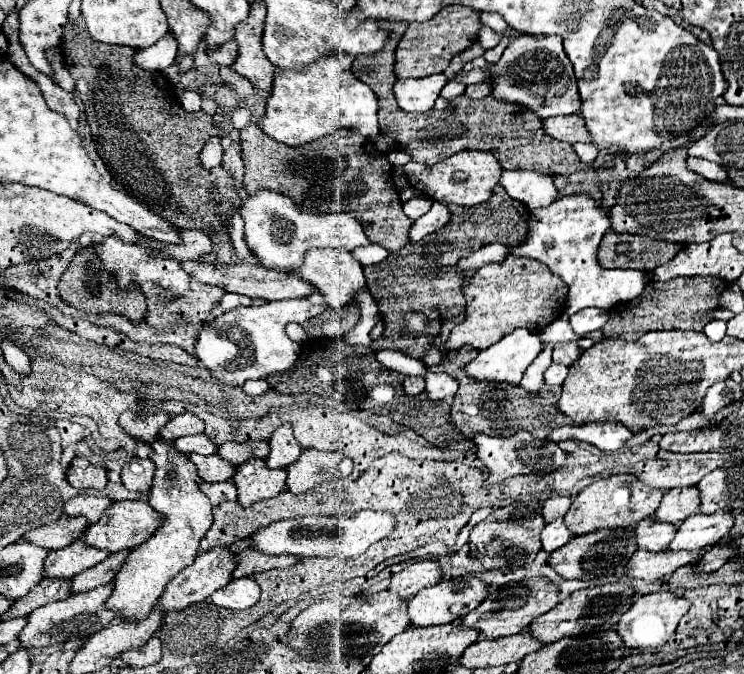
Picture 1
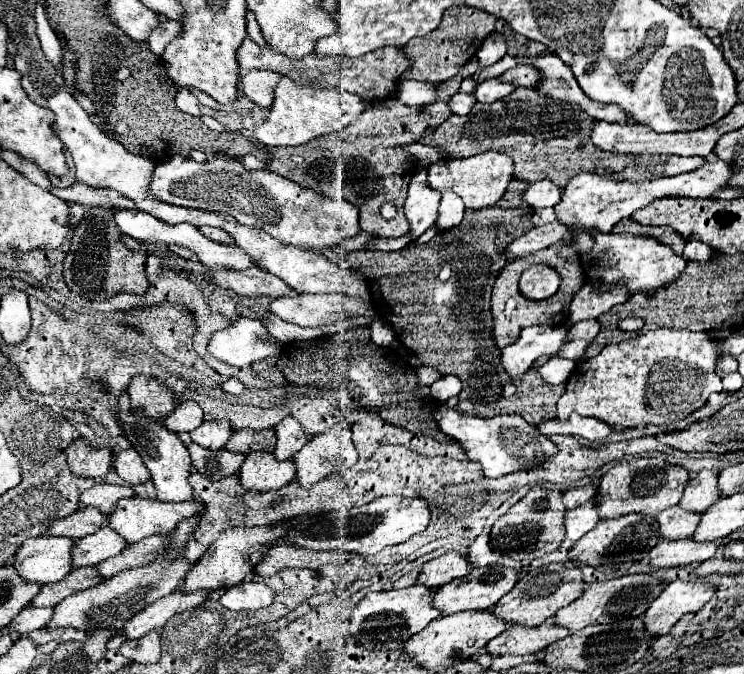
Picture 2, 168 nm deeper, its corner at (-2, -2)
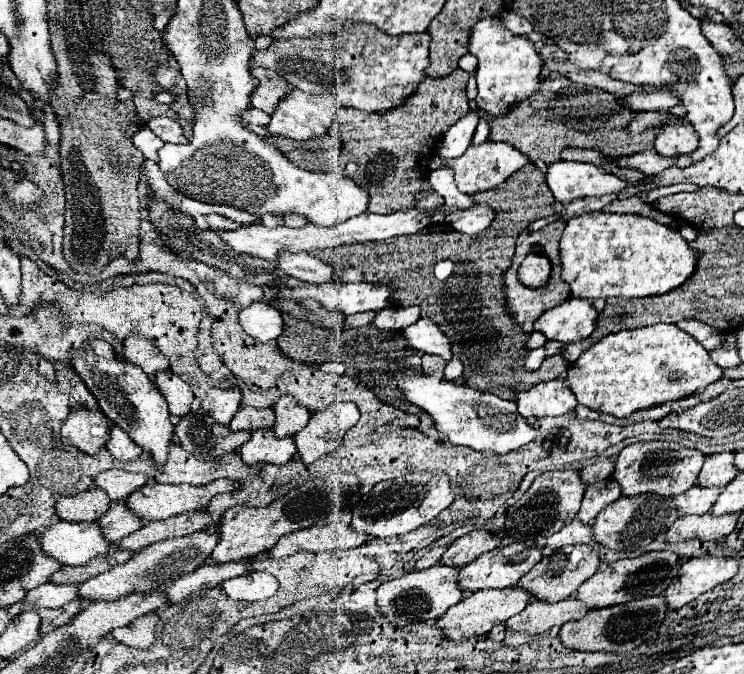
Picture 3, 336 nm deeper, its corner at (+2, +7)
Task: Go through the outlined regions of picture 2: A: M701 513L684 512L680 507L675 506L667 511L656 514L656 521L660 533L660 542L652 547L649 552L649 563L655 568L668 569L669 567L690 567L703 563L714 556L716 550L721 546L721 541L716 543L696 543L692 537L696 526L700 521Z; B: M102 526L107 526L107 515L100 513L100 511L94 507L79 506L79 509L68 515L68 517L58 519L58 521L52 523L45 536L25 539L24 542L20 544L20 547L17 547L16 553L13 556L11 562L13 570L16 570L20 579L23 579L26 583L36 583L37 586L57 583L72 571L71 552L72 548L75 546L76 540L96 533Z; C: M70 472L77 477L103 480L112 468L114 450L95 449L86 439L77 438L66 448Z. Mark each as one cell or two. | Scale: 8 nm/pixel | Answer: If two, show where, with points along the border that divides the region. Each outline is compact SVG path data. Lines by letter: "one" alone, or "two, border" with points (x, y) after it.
A: two, border (691, 538), (676, 540), (661, 539)
B: two, border (46, 535), (68, 536), (75, 541)
C: one

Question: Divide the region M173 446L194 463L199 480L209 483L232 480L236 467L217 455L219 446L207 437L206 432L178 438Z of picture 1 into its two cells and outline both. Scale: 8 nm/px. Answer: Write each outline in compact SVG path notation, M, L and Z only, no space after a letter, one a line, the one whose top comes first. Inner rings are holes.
M206 432L178 438L174 440L173 446L178 452L185 453L187 456L190 453L199 453L205 456L217 454L219 447L207 437Z
M190 453L187 457L194 463L199 480L209 483L232 480L232 476L234 476L236 471L234 465L217 454L205 456L199 453Z

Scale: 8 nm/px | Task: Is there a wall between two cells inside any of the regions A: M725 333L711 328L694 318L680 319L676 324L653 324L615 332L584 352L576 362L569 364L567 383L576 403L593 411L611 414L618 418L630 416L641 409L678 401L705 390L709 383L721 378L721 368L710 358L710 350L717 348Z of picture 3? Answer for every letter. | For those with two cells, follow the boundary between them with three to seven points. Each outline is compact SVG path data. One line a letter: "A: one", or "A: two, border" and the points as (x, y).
A: two, border (675, 325), (691, 334), (708, 351)

